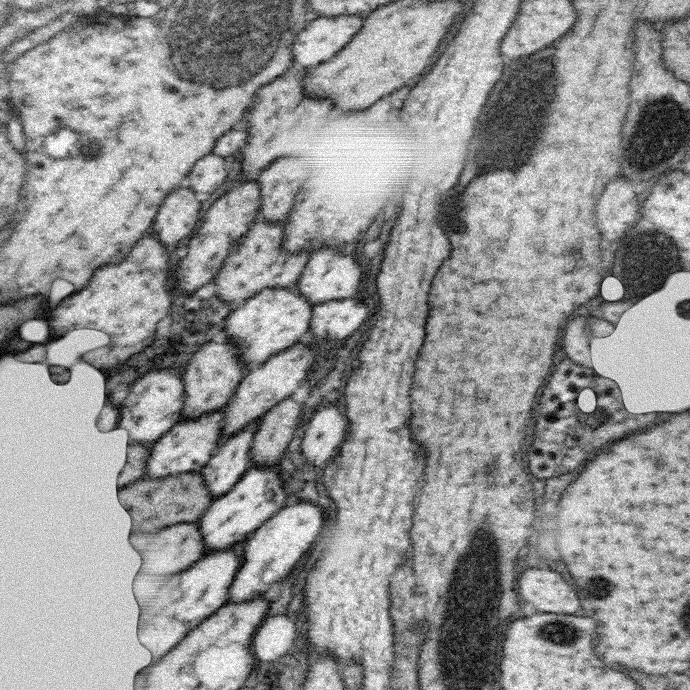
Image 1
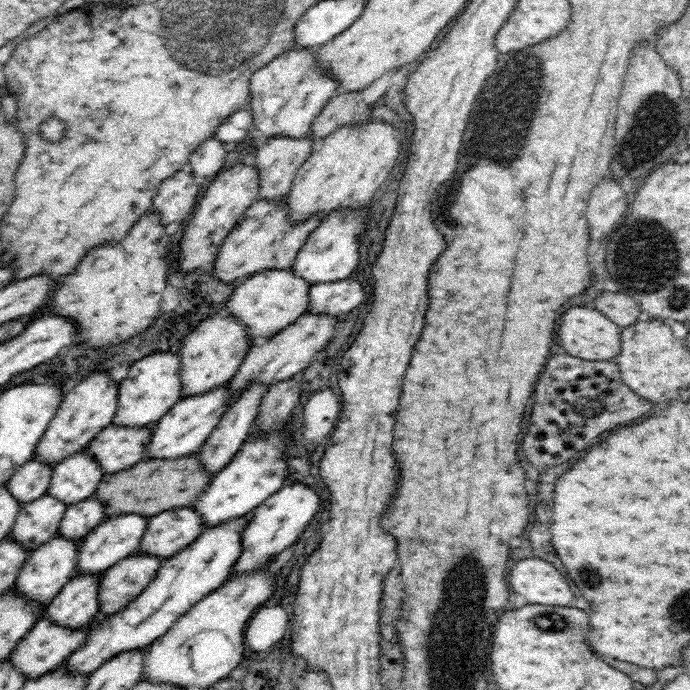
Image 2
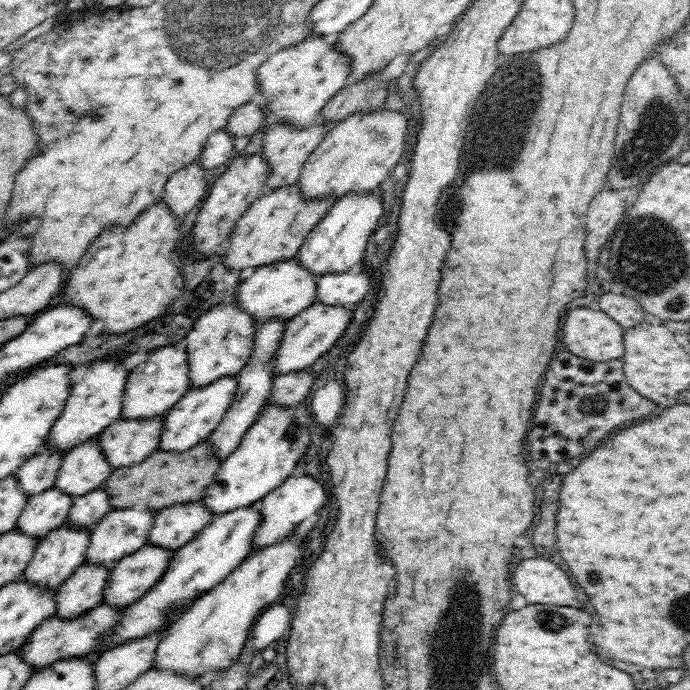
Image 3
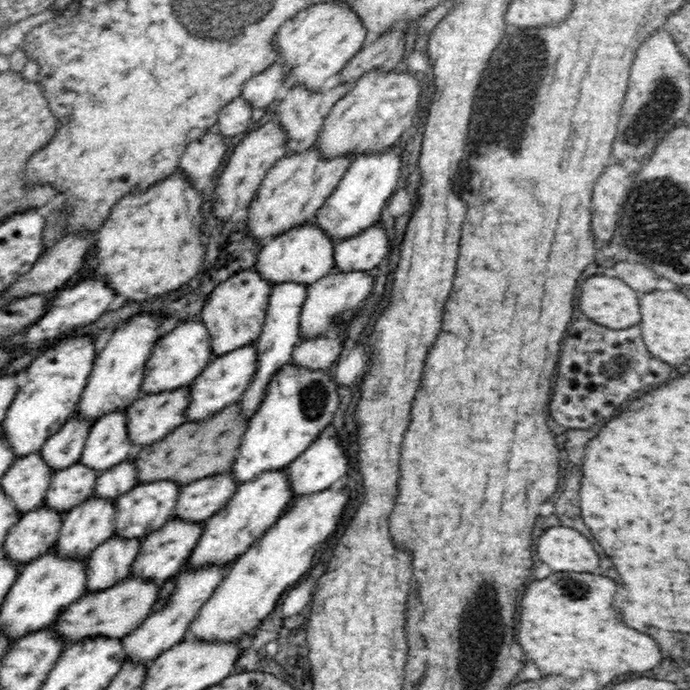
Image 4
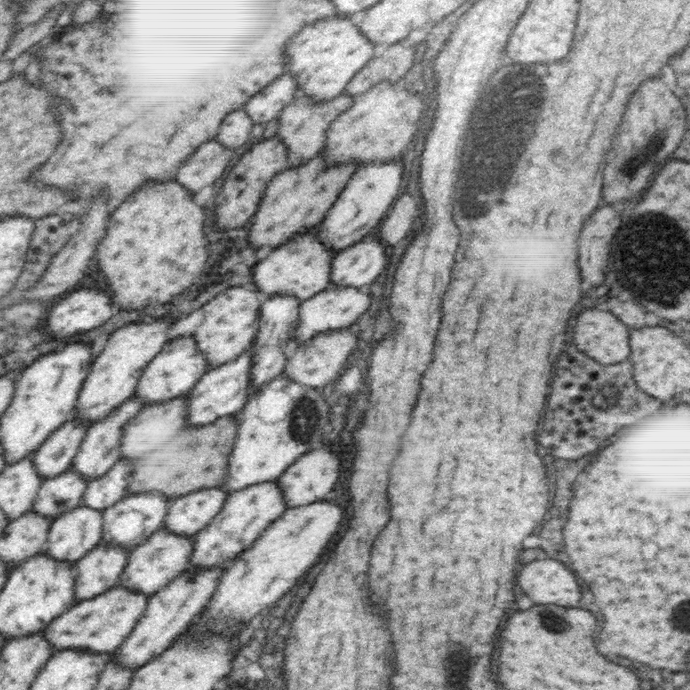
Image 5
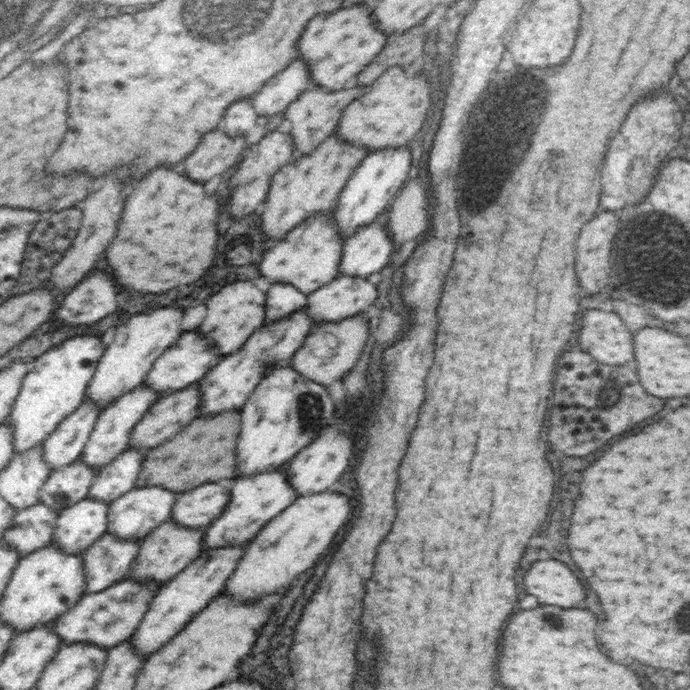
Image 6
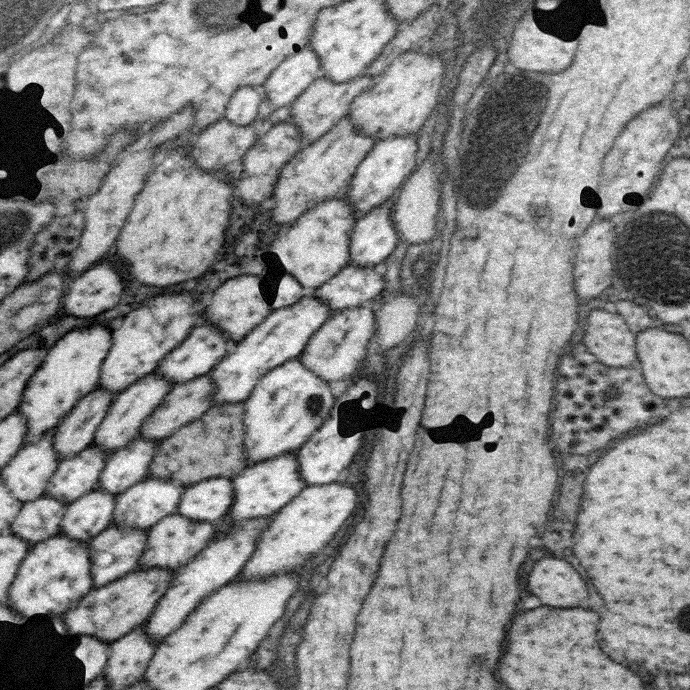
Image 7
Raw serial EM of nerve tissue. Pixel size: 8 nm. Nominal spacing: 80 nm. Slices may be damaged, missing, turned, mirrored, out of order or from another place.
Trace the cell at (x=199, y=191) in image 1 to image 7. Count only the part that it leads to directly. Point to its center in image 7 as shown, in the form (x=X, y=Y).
(x=242, y=110)

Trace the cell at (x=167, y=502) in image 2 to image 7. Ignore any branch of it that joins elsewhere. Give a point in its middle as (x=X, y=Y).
(x=212, y=447)

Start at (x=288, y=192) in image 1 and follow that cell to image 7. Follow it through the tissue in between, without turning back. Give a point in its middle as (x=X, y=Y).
(x=325, y=102)

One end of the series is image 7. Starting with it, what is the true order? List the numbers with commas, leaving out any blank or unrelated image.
7, 6, 5, 4, 3, 2, 1

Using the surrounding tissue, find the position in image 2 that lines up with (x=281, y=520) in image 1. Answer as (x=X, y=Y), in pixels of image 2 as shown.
(x=270, y=510)

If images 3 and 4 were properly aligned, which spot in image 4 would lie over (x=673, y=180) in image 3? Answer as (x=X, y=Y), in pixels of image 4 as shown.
(x=681, y=144)

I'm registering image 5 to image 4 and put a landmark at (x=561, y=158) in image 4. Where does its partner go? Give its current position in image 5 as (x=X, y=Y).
(x=553, y=190)

